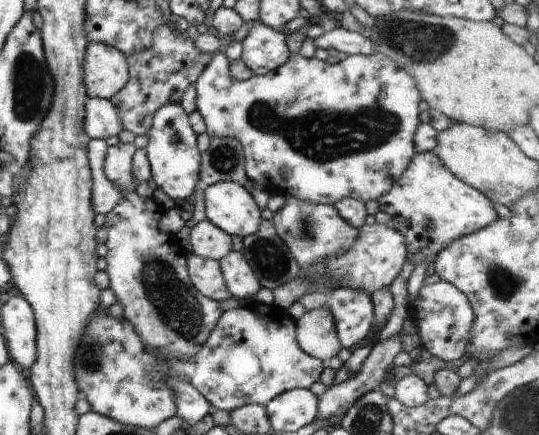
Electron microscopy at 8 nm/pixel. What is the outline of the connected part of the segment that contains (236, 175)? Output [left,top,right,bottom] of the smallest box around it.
[199,137,248,186]

